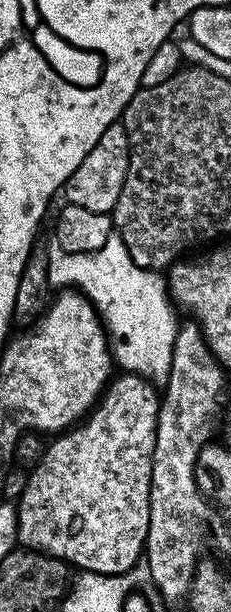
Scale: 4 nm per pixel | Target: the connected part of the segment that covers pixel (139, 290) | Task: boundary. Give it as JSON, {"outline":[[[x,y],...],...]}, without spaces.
{"outline":[[[115,232],[102,248],[85,254],[71,254],[55,240],[49,241],[46,257],[48,281],[53,287],[71,288],[92,302],[104,323],[115,365],[153,384],[167,382],[174,360],[178,310],[169,295],[165,275],[134,264],[126,244]]]}

